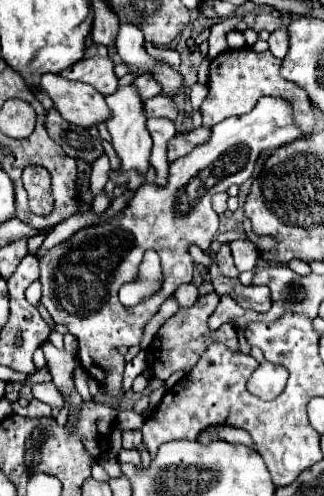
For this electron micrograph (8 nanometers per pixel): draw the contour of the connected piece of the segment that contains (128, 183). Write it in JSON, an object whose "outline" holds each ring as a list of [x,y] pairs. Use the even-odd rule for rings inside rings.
{"outline":[[[125,85],[123,89],[117,89],[113,95],[105,97],[107,107],[111,111],[111,117],[107,119],[107,129],[111,133],[111,143],[113,149],[121,161],[119,169],[111,171],[111,181],[115,181],[117,187],[125,187],[125,191],[135,191],[143,185],[145,175],[151,167],[149,155],[151,155],[151,135],[145,127],[145,113],[143,113],[143,101],[139,99],[139,93],[131,87]]]}

